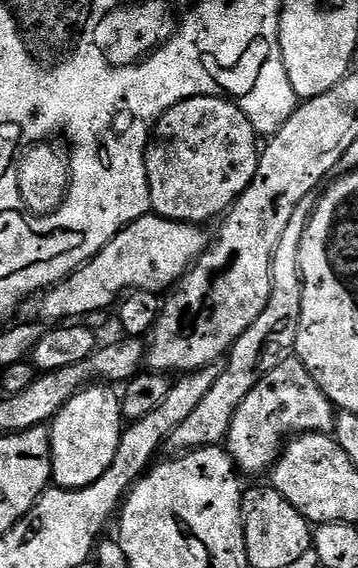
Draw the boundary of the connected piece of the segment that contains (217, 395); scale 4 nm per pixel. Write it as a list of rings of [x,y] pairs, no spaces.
[[[313,196],[303,198],[299,206],[295,206],[295,214],[287,222],[283,230],[283,238],[279,238],[279,246],[275,246],[275,254],[271,258],[271,298],[267,298],[267,306],[241,337],[234,342],[224,361],[223,374],[211,386],[211,391],[199,401],[197,409],[176,427],[168,438],[167,444],[177,454],[184,454],[194,448],[211,448],[220,445],[231,426],[231,418],[235,418],[235,410],[259,386],[259,382],[279,362],[283,362],[294,351],[299,330],[299,318],[303,306],[303,290],[301,289],[301,263],[299,250],[303,242],[303,234],[307,230],[307,222],[313,213],[315,200]]]

